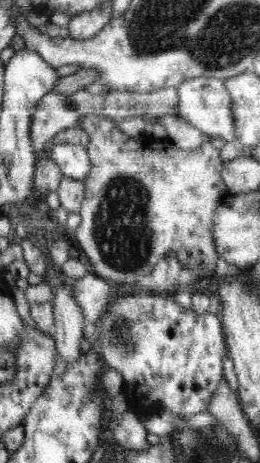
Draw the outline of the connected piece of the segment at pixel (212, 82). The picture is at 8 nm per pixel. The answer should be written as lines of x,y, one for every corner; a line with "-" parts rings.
198,77
184,81
178,88
179,116
200,129
203,135
221,140
223,143
236,141
234,117
231,114
231,96
222,79

